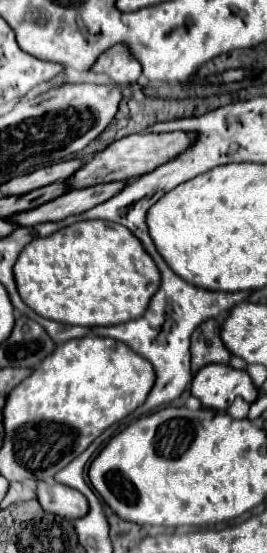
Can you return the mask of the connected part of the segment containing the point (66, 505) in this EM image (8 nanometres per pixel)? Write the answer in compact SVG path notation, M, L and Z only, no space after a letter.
M37 484L37 500L43 510L51 514L59 514L63 518L81 518L87 514L87 500L75 490L65 484Z

